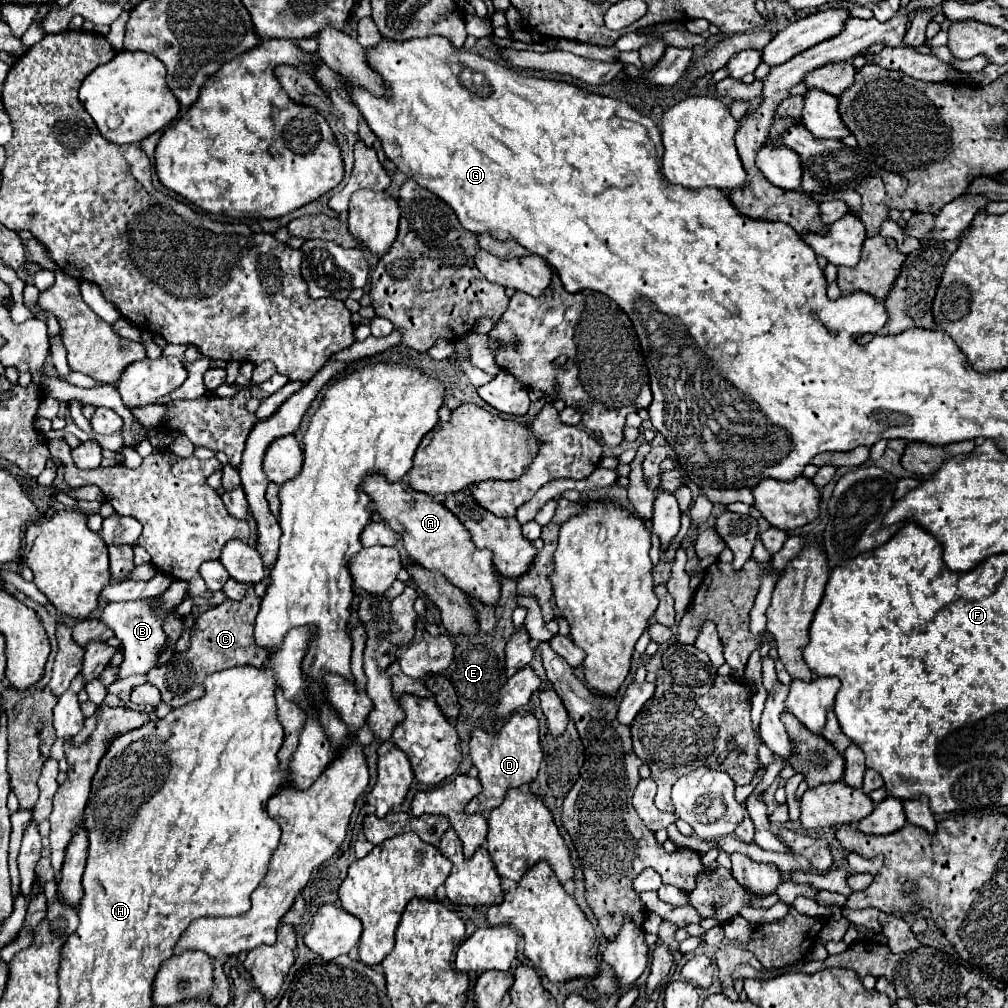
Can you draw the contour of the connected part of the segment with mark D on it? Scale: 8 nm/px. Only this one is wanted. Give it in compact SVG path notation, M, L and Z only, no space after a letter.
M525 710L511 714L505 726L501 726L501 730L491 730L491 732L485 732L481 728L473 730L469 748L471 748L471 760L479 770L479 782L483 790L467 804L465 808L467 814L481 814L501 806L505 792L509 788L519 788L523 784L533 782L533 778L537 778L537 770L543 760L539 744L539 722L533 714Z

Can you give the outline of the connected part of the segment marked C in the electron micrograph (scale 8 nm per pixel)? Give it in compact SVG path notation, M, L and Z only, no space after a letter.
M247 588L247 594L241 602L225 600L223 604L215 606L215 612L209 608L207 612L197 616L197 628L191 634L189 650L173 654L173 658L167 664L155 666L147 674L149 682L159 688L165 704L177 708L189 700L203 696L203 680L213 672L233 668L237 664L257 664L257 668L261 668L269 652L261 648L253 638L253 624L259 612L259 604L261 598L253 592L253 588Z

